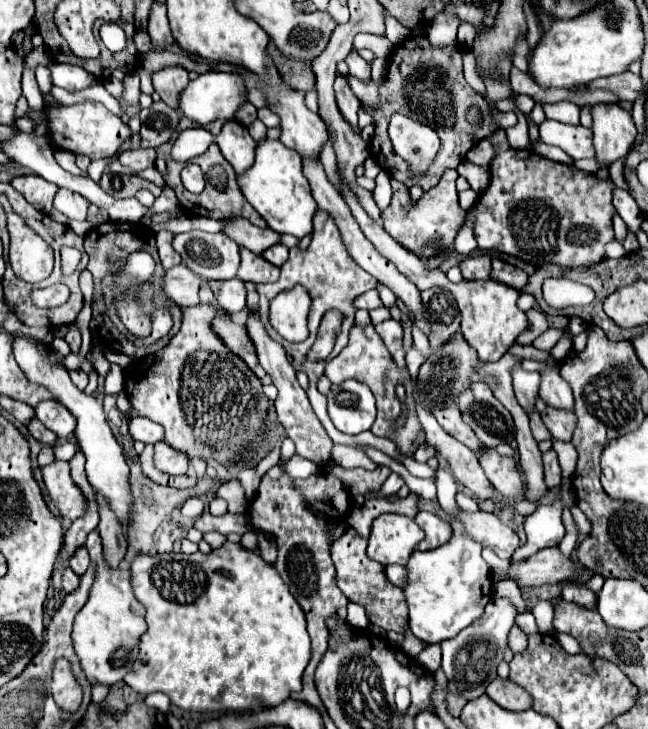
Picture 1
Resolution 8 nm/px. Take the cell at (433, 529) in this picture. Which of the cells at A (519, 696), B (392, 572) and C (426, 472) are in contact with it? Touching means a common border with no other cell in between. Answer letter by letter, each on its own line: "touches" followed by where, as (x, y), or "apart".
A: apart
B: apart
C: apart

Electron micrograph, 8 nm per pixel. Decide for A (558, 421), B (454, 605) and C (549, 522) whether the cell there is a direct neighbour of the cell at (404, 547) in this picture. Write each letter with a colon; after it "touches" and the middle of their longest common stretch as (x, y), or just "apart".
A: apart
B: touches (409, 556)
C: apart

